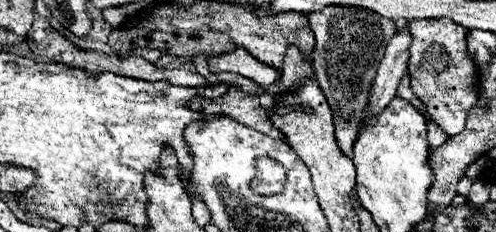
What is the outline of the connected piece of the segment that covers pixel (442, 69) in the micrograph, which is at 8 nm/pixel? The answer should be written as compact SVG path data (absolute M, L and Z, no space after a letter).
M442 16L430 20L412 20L408 24L408 32L412 36L408 74L412 78L414 94L426 104L432 120L448 136L460 134L464 130L470 108L476 106L480 96L478 70L466 50L468 30Z

